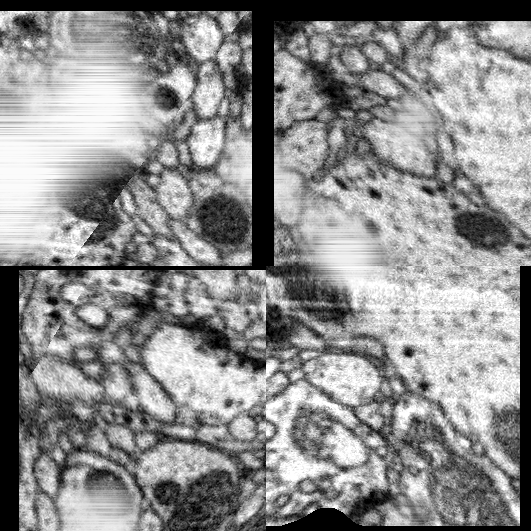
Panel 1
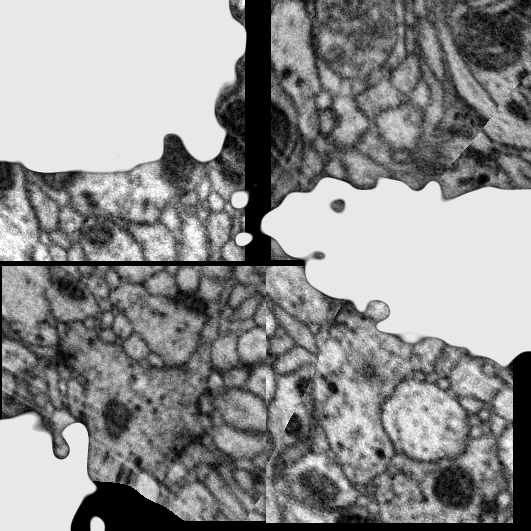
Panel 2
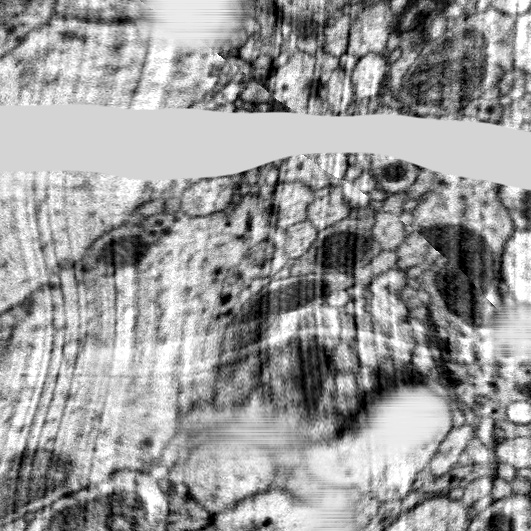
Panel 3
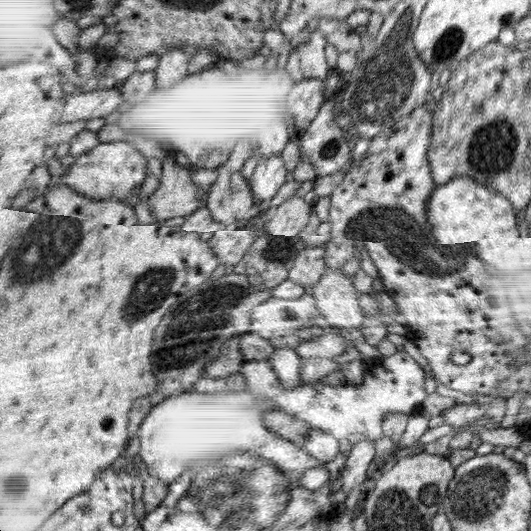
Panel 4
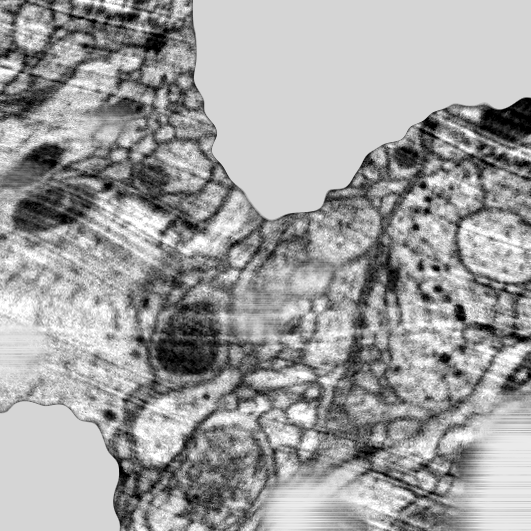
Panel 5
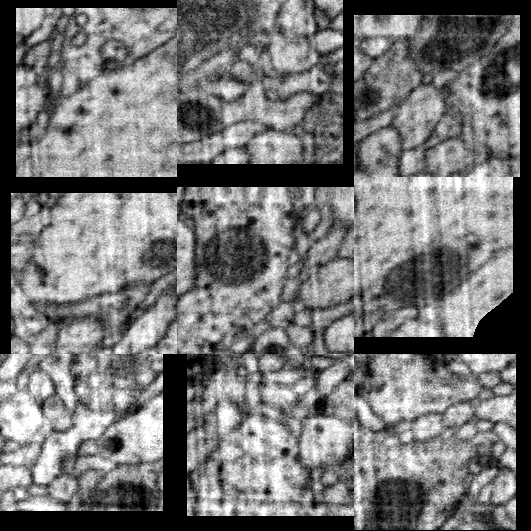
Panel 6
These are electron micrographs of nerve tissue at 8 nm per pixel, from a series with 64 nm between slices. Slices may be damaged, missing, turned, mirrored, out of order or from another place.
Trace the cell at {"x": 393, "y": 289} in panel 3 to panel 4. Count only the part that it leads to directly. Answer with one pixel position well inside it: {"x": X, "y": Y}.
{"x": 340, "y": 310}

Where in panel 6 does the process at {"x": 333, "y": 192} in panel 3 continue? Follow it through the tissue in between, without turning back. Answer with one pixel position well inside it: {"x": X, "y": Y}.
{"x": 378, "y": 153}

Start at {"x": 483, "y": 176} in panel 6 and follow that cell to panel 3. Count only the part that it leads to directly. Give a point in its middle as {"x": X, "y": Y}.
{"x": 207, "y": 197}

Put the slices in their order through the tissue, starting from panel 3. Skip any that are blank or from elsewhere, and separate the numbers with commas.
3, 1, 4, 6, 2, 5

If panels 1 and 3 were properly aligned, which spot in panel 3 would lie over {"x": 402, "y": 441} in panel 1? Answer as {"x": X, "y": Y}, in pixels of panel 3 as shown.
{"x": 152, "y": 530}

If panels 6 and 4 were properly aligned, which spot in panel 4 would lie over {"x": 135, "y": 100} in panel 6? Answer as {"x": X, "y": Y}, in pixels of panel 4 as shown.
{"x": 57, "y": 464}

